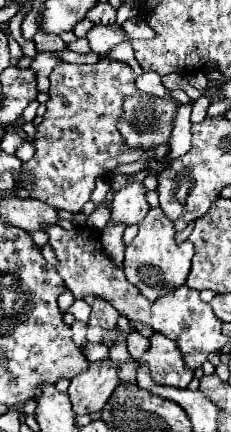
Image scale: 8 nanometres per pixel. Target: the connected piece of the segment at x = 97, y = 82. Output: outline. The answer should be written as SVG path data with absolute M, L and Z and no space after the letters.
M102 58L96 64L68 64L58 60L50 74L50 100L38 134L34 138L36 154L26 164L34 172L32 198L50 204L56 210L80 212L90 200L98 176L110 176L118 166L146 162L170 154L166 144L154 148L130 148L118 132L122 104L136 92L136 74L124 62Z

